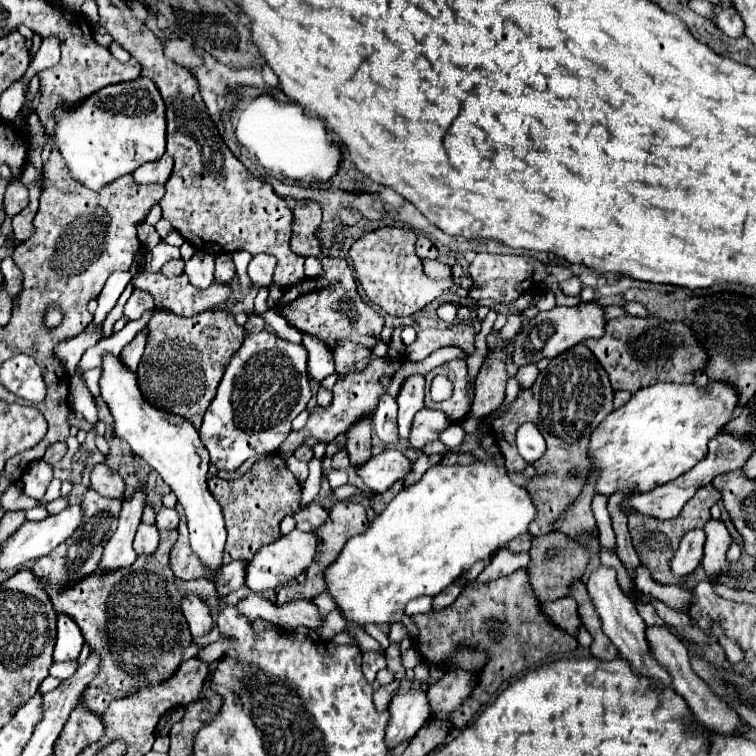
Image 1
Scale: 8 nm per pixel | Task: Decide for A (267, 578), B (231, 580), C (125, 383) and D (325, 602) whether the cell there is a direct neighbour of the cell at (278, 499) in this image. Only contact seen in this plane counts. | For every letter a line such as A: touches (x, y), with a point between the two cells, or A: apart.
A: touches (264, 544)
B: touches (236, 560)
C: touches (223, 519)
D: apart

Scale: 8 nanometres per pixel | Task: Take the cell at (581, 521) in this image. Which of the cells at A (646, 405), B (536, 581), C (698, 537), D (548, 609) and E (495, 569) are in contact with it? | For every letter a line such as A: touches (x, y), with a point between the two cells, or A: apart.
A: touches (593, 487)
B: touches (562, 532)
C: apart
D: apart
E: apart

